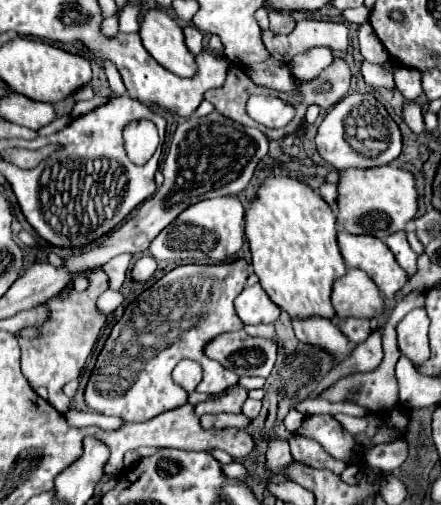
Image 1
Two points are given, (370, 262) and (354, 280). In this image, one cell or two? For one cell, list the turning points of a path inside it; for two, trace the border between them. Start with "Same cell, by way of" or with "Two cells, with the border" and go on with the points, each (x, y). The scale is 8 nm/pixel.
Two cells, with the border (347, 269), (360, 269), (366, 272), (380, 287), (381, 293), (386, 300)

